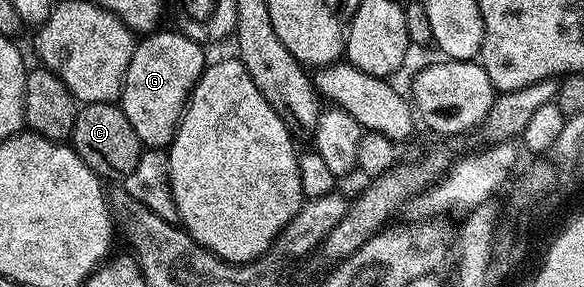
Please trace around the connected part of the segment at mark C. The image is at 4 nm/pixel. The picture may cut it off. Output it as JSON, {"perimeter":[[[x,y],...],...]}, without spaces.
{"perimeter":[[[88,102],[77,111],[75,124],[71,130],[69,141],[75,152],[103,180],[118,178],[124,180],[132,168],[136,168],[136,160],[140,160],[143,144],[136,136],[136,128],[128,124],[128,116],[124,116],[121,105],[112,102]]]}

